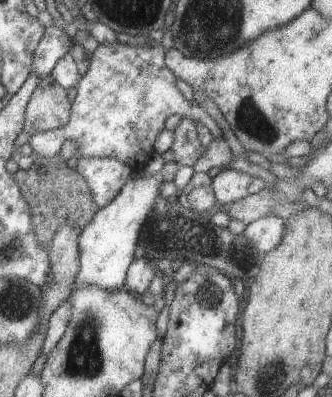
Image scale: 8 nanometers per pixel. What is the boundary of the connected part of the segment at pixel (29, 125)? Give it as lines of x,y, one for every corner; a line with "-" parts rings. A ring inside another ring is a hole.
50,74
40,78
25,112
23,130
33,135
65,127
71,115
67,90

